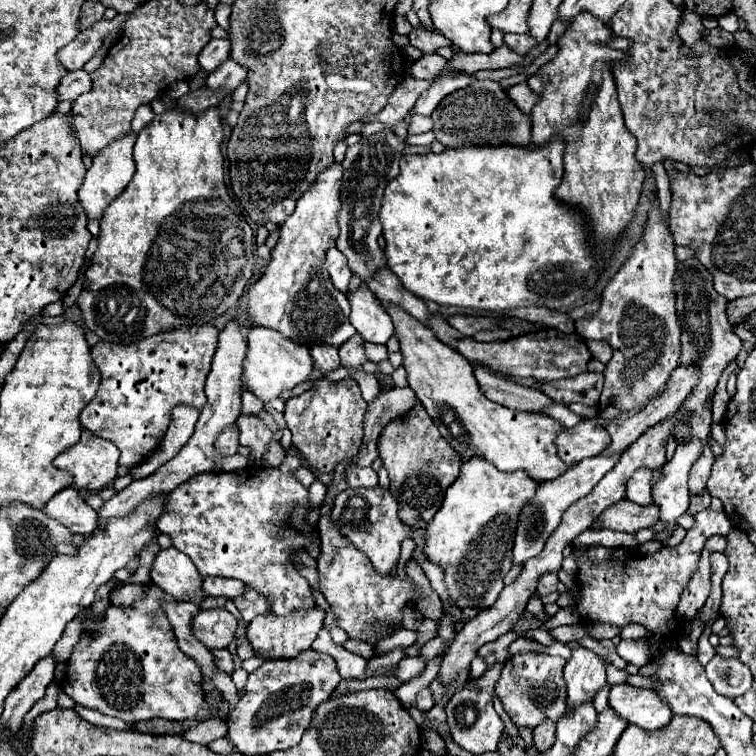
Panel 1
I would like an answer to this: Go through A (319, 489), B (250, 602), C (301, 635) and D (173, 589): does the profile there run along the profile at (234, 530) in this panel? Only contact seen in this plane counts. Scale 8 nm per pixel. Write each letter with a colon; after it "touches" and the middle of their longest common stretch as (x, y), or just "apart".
A: touches (308, 498)
B: touches (261, 595)
C: touches (291, 613)
D: touches (190, 560)

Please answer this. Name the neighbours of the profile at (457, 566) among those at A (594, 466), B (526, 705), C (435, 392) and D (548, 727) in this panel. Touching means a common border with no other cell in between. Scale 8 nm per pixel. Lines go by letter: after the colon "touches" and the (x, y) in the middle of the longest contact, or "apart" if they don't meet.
A: touches (517, 523)
B: apart
C: touches (503, 470)
D: apart

